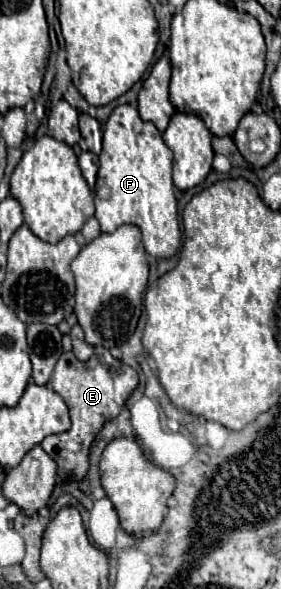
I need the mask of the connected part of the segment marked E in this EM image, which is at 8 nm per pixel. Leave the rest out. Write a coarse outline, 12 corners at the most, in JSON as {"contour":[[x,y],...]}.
{"contour":[[103,345],[63,353],[49,379],[71,429],[45,437],[59,481],[81,481],[89,447],[137,387]]}

